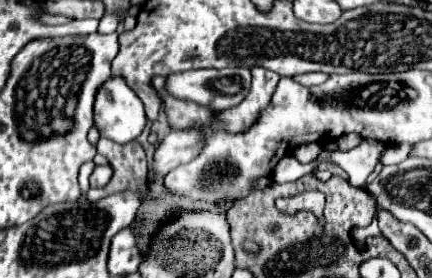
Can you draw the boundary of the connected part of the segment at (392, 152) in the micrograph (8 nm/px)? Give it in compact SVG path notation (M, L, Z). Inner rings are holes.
M389 145L381 155L381 165L393 165L401 163L411 151L411 145Z

